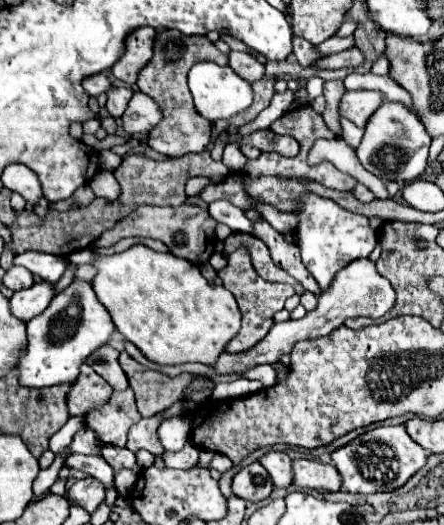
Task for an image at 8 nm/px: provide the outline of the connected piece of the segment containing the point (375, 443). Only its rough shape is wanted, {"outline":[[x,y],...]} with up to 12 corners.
{"outline":[[404,425],[332,453],[348,493],[396,491],[428,461]]}

